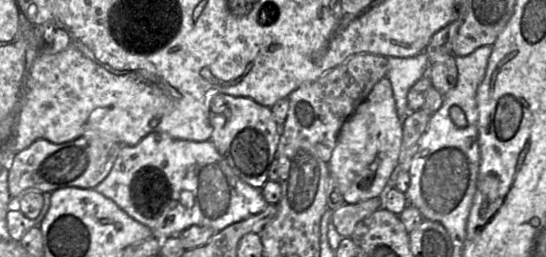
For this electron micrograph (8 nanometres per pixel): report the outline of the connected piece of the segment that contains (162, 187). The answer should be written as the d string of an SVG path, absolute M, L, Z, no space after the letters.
M159 133L148 134L135 145L122 145L111 171L95 190L111 199L130 217L149 227L153 237L159 240L177 236L192 225L211 227L219 232L262 212L268 205L261 189L236 176L210 139L191 141Z

